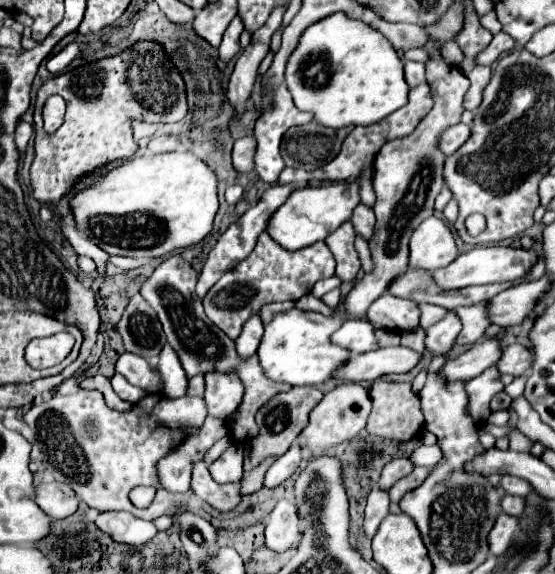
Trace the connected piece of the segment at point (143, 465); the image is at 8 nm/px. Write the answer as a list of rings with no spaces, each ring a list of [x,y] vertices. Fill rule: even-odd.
[[[78,389],[70,395],[54,393],[50,399],[44,401],[44,405],[32,405],[24,413],[24,421],[32,431],[38,435],[38,443],[44,455],[46,471],[56,479],[68,483],[74,493],[92,509],[96,511],[128,511],[136,517],[142,517],[146,521],[154,521],[162,515],[176,515],[180,509],[188,507],[188,501],[192,499],[194,491],[188,489],[186,493],[170,493],[166,491],[158,481],[158,461],[172,453],[184,439],[184,427],[202,427],[208,411],[204,407],[202,397],[180,397],[180,399],[168,399],[166,395],[146,395],[138,403],[134,403],[128,411],[114,411],[104,403],[104,395],[100,391],[90,389]],[[136,485],[152,485],[156,489],[156,497],[150,507],[138,509],[128,499],[128,493]]]

